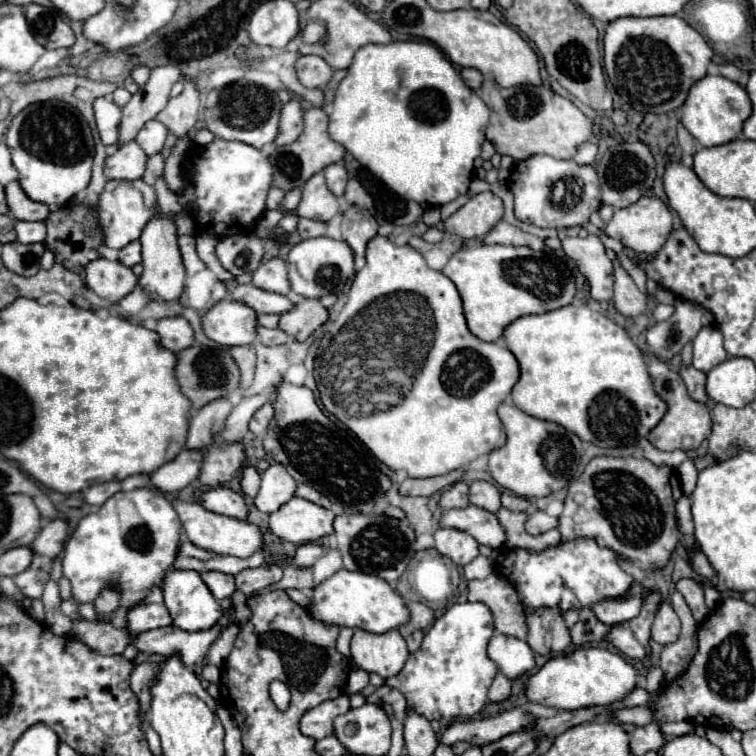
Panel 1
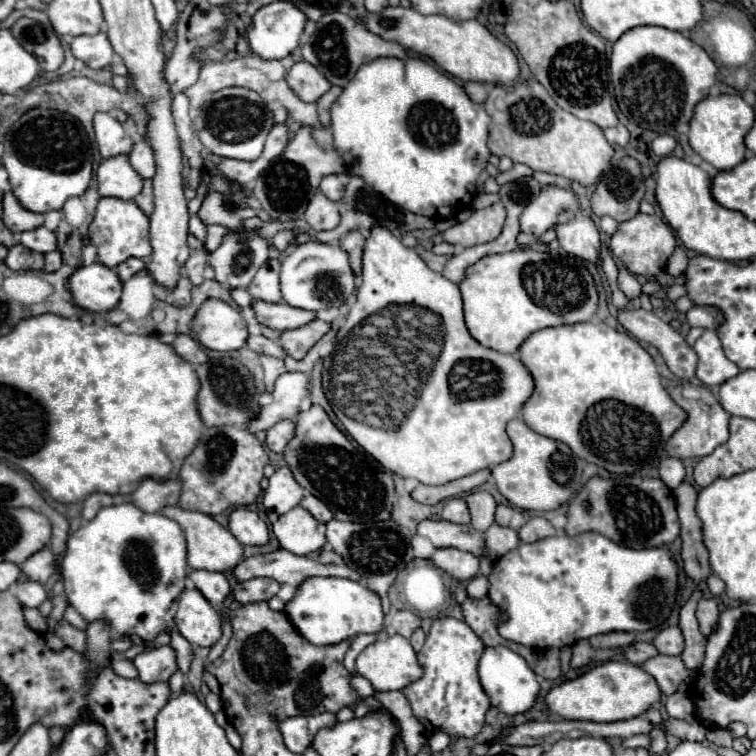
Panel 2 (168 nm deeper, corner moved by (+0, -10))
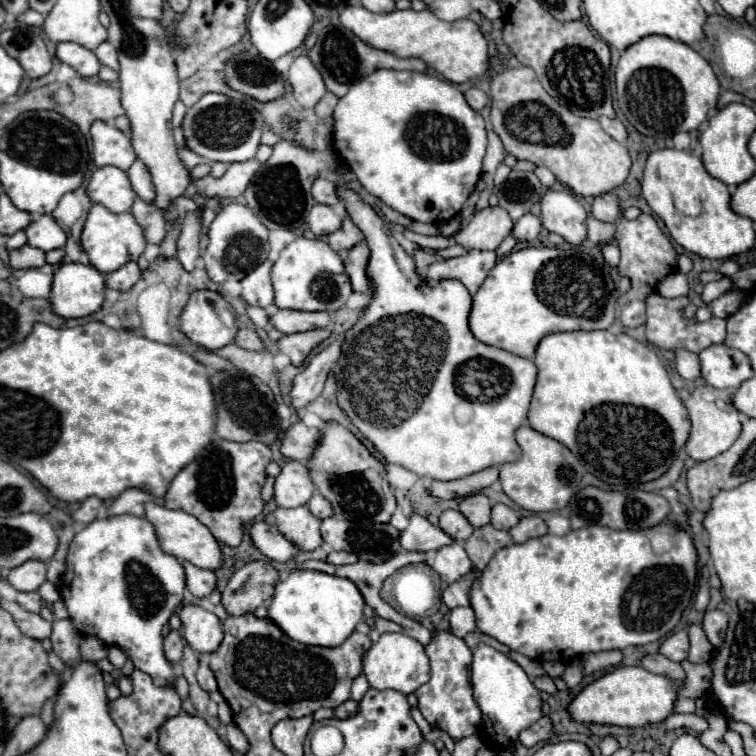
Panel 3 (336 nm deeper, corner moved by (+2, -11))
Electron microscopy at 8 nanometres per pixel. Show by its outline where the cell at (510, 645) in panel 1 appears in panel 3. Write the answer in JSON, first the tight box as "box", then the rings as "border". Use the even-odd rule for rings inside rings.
{"box":[472,644,542,748],"border":[[[480,644],[474,648],[472,660],[472,688],[474,698],[484,716],[484,734],[486,738],[500,748],[514,746],[518,742],[518,732],[534,724],[542,716],[540,692],[530,682],[528,674],[506,654],[494,650],[492,646]]]}

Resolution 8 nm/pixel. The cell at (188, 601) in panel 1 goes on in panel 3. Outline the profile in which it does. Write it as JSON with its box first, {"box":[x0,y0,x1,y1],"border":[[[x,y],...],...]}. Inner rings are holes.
{"box":[178,604,224,654],"border":[[[186,604],[182,606],[178,616],[182,620],[180,634],[194,650],[198,650],[200,654],[210,654],[220,646],[224,634],[216,614],[204,610],[202,606]]]}

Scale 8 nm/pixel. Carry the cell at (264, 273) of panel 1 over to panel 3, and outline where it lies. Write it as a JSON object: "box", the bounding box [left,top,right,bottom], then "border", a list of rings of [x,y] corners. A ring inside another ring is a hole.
{"box":[242,260,274,308],"border":[[[266,260],[260,264],[256,270],[252,270],[244,280],[242,280],[242,298],[260,308],[270,308],[274,304],[274,290],[270,282],[270,270],[272,262]]]}

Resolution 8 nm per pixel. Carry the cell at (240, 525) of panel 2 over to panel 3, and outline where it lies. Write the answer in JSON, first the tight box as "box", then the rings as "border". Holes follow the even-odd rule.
{"box":[250,522,298,562],"border":[[[254,522],[250,528],[250,538],[254,542],[254,546],[268,556],[270,560],[278,560],[278,562],[288,562],[298,554],[298,548],[288,542],[272,524],[268,522]]]}

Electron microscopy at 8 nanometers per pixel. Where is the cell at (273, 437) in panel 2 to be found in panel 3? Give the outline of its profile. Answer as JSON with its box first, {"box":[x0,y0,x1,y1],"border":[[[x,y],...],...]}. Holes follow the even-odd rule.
{"box":[280,422,320,462],"border":[[[296,422],[294,426],[290,426],[284,432],[280,452],[282,452],[282,456],[286,456],[290,460],[306,462],[308,456],[312,454],[312,444],[316,444],[318,438],[320,438],[318,428],[308,428],[302,422]]]}

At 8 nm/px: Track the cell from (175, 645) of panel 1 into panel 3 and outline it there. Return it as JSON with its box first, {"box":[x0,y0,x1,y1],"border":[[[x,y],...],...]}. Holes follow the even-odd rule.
{"box":[2,600,52,640],"border":[[[2,600],[4,608],[8,608],[8,612],[12,612],[12,618],[16,620],[18,628],[26,634],[32,636],[34,640],[44,640],[52,634],[52,622],[46,622],[40,614],[28,612],[24,608],[20,608],[16,602],[6,602]]]}

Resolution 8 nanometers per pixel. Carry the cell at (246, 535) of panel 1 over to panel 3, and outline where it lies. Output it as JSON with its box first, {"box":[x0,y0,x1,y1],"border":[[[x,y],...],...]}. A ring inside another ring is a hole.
{"box":[146,504,224,570],"border":[[[146,504],[146,518],[154,524],[164,552],[176,556],[180,562],[190,562],[204,570],[218,570],[222,566],[224,554],[220,542],[210,534],[210,530],[196,516],[182,510],[170,510],[160,504]]]}

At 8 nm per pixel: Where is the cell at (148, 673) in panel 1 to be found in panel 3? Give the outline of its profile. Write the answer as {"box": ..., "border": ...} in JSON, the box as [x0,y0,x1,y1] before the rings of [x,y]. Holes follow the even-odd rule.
{"box":[164,632,182,664],"border":[[[170,632],[166,638],[164,638],[164,656],[168,662],[172,664],[178,664],[180,658],[182,658],[182,636],[178,632]]]}

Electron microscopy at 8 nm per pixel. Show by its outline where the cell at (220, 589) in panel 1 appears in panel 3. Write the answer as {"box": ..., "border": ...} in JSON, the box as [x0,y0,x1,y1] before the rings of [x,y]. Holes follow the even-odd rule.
{"box":[184,562,216,598],"border":[[[184,562],[186,570],[186,586],[198,598],[208,598],[216,590],[216,574],[210,570],[202,570],[190,562]]]}

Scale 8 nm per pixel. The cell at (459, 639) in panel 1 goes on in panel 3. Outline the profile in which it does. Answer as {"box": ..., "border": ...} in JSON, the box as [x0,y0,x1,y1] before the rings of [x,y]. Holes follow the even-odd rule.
{"box":[414,630,482,740],"border":[[[436,630],[432,634],[430,644],[424,646],[424,652],[430,658],[432,672],[430,680],[414,692],[418,698],[418,710],[430,722],[432,728],[448,732],[452,740],[478,734],[482,726],[482,712],[472,696],[472,682],[470,682],[472,650],[464,642],[464,638],[452,634],[450,630]]]}

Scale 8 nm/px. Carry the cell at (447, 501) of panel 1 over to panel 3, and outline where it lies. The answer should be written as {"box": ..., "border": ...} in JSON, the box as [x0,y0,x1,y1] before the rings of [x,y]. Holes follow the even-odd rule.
{"box":[438,508,474,540],"border":[[[448,508],[442,516],[440,516],[440,524],[438,524],[444,532],[448,532],[454,540],[466,540],[472,532],[474,532],[474,528],[472,528],[472,524],[466,520],[466,516],[460,512],[460,510],[452,510],[452,508]]]}

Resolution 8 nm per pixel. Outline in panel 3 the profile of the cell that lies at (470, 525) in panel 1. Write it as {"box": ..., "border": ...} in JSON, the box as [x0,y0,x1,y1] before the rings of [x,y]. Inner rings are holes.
{"box":[400,514,454,552],"border":[[[418,514],[410,518],[408,528],[400,534],[400,546],[404,550],[416,550],[416,552],[440,550],[442,546],[450,546],[452,542],[454,542],[452,536],[448,536],[442,528],[430,524],[424,516]]]}

